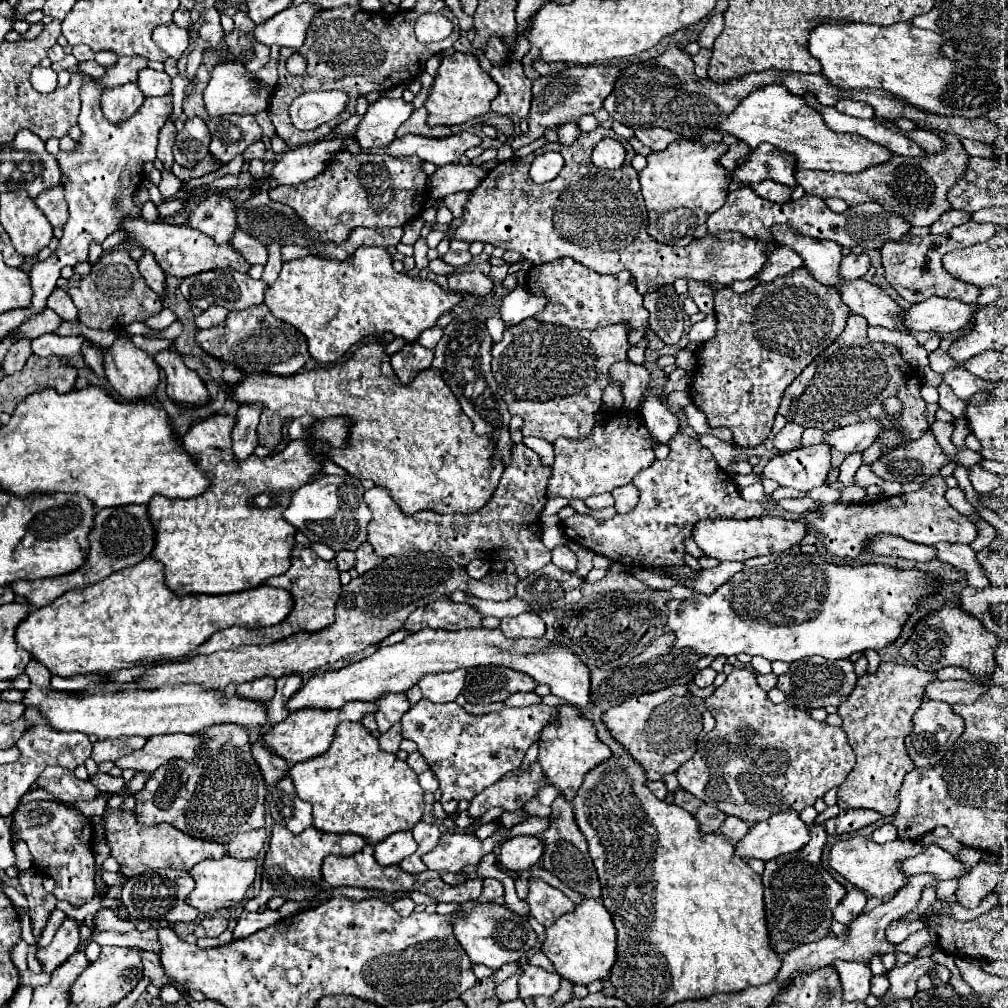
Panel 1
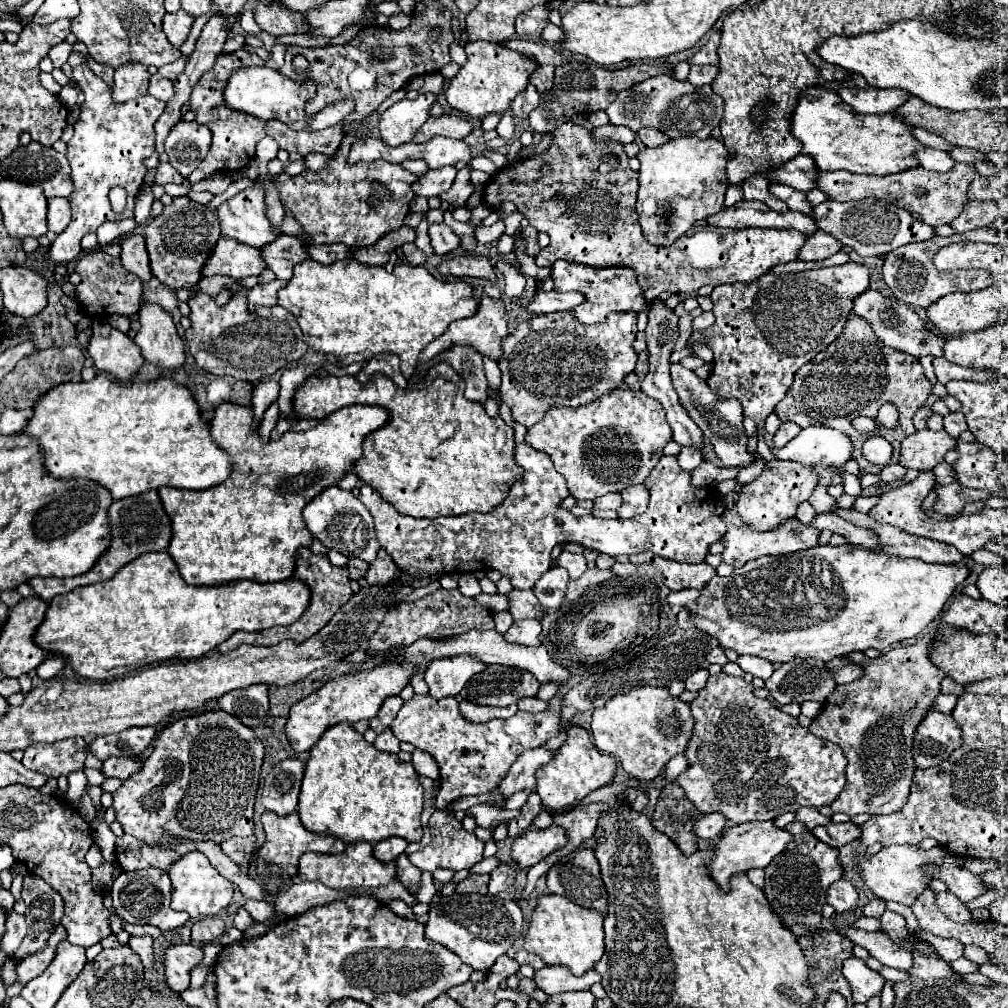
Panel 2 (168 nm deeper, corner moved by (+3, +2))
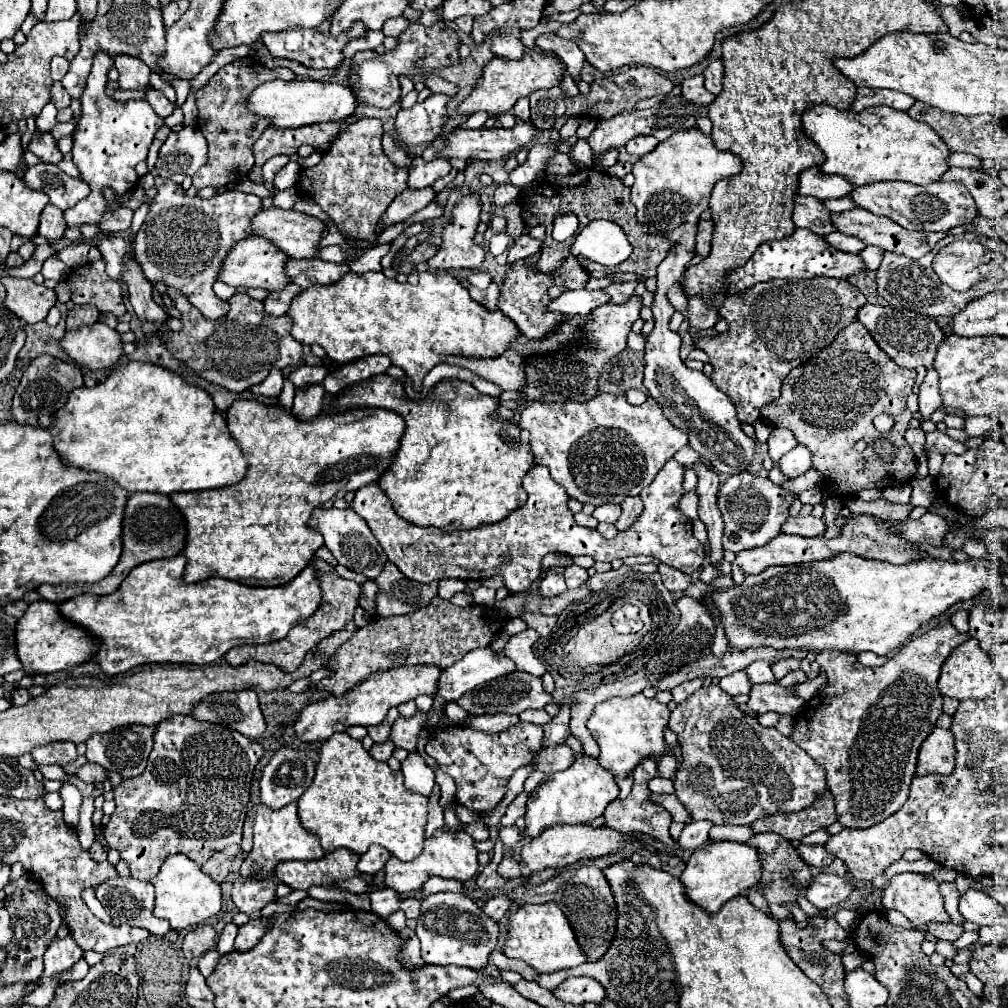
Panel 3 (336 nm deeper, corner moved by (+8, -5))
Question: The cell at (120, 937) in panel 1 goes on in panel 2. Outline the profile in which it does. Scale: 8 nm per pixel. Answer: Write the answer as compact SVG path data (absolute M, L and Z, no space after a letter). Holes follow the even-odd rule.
M177 945L169 947L165 953L167 961L167 981L169 987L177 993L189 989L191 983L191 969L203 961L203 951L197 945Z

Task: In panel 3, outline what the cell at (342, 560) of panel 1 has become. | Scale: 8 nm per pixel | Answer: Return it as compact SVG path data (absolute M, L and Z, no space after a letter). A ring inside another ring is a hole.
M366 580L364 584L360 584L362 594L360 594L360 606L370 614L376 616L376 582L374 580Z

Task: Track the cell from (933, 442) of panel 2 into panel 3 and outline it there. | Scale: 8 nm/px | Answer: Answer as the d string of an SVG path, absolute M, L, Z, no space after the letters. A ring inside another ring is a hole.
M934 430L930 434L926 434L926 444L924 444L924 452L936 450L940 454L962 454L966 452L966 446L962 442L952 440L948 434Z

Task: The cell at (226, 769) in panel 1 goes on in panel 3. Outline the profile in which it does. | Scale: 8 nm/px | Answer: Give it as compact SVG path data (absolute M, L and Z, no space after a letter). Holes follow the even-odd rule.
M176 716L160 722L154 732L154 748L150 752L146 770L136 778L122 780L122 784L114 790L116 812L104 826L108 846L120 850L120 856L130 864L130 874L134 878L152 880L168 856L186 854L202 866L216 850L222 850L230 844L240 844L252 772L260 756L262 746L256 740L246 738L226 726L198 722L192 716Z

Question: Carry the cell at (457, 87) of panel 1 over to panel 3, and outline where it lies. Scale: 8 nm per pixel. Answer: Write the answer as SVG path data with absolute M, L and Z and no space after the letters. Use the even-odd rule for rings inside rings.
M540 48L528 50L528 54L522 60L504 60L500 56L494 56L492 60L488 60L484 64L478 84L464 98L464 102L458 104L456 110L462 116L468 116L468 114L474 114L474 112L480 112L480 110L488 112L490 116L498 116L498 114L504 114L504 112L512 110L512 106L516 104L518 98L530 96L534 90L540 90L540 88L558 86L560 76L562 76L560 62L556 58L542 56Z

